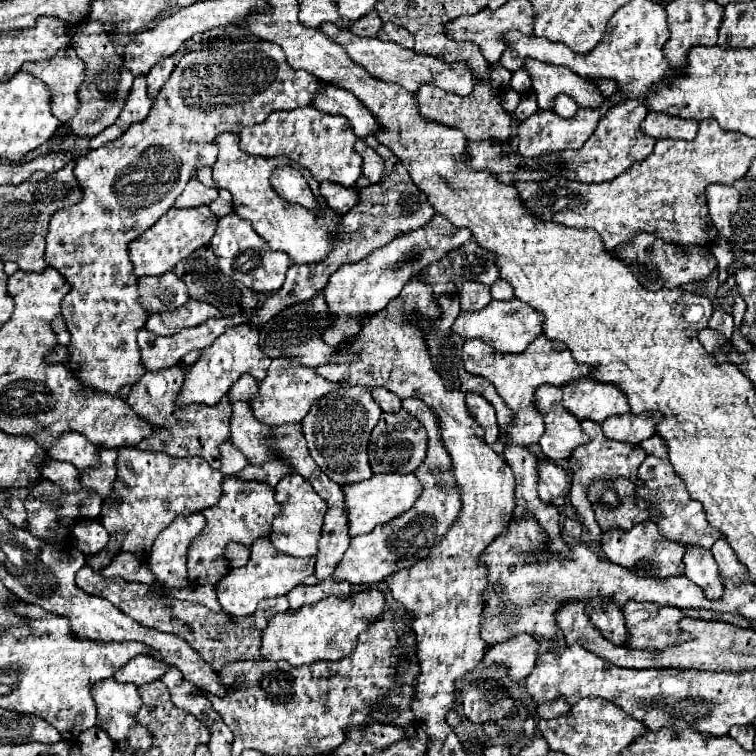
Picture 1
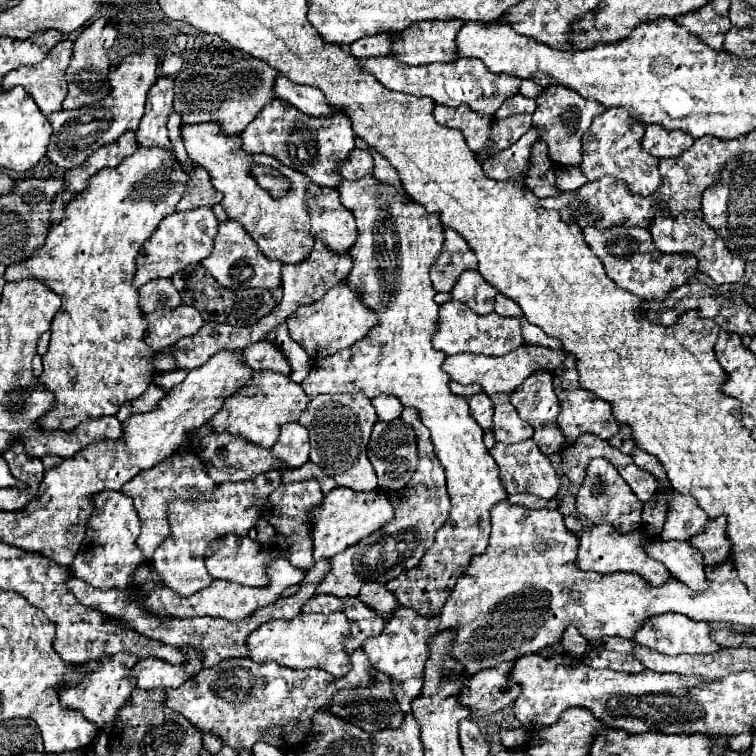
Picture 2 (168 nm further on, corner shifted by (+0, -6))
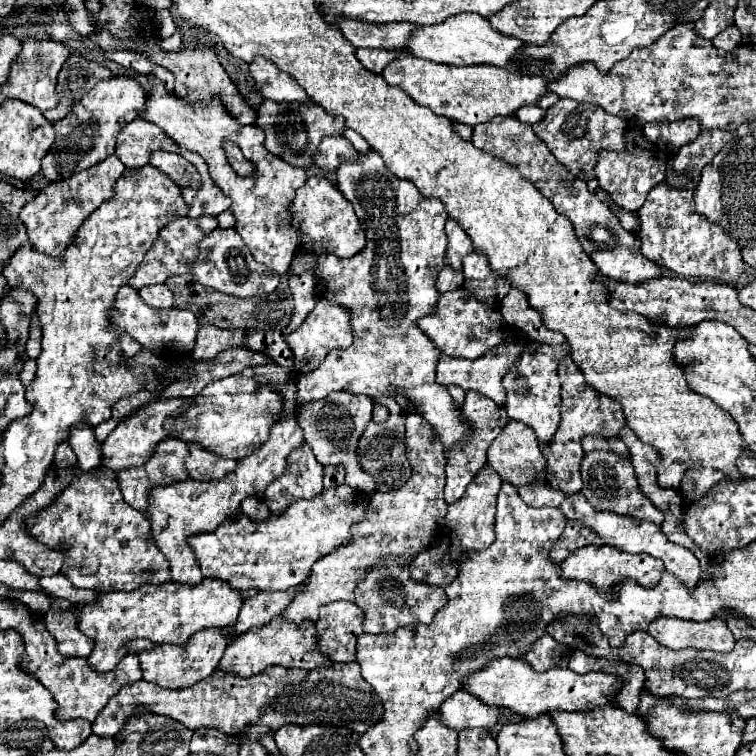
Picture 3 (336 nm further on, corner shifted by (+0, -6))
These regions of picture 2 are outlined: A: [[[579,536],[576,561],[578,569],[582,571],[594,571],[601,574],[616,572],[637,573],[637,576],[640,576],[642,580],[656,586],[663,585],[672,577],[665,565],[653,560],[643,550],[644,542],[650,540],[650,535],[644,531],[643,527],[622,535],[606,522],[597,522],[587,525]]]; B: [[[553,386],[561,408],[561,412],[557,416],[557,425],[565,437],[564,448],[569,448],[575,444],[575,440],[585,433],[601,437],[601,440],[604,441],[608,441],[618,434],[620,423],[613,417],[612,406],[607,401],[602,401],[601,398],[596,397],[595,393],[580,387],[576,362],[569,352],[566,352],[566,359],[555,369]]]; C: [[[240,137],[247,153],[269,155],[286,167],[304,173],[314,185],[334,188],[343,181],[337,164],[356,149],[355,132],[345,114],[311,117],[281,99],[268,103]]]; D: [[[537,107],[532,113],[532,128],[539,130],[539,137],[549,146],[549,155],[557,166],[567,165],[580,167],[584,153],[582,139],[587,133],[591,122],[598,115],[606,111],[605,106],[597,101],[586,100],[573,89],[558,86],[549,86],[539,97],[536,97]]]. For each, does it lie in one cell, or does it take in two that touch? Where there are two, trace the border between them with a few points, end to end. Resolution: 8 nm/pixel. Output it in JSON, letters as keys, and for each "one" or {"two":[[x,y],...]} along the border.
{"A":"one","B":"one","C":"one","D":"one"}

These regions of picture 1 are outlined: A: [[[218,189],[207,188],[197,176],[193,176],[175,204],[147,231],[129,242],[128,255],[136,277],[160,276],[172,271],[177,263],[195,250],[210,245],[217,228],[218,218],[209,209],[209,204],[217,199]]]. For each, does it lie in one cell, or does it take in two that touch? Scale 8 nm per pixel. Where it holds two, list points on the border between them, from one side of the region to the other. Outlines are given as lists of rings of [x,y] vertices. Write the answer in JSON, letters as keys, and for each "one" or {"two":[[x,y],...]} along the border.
{"A":{"two":[[174,206],[179,208],[205,204],[208,206]]}}

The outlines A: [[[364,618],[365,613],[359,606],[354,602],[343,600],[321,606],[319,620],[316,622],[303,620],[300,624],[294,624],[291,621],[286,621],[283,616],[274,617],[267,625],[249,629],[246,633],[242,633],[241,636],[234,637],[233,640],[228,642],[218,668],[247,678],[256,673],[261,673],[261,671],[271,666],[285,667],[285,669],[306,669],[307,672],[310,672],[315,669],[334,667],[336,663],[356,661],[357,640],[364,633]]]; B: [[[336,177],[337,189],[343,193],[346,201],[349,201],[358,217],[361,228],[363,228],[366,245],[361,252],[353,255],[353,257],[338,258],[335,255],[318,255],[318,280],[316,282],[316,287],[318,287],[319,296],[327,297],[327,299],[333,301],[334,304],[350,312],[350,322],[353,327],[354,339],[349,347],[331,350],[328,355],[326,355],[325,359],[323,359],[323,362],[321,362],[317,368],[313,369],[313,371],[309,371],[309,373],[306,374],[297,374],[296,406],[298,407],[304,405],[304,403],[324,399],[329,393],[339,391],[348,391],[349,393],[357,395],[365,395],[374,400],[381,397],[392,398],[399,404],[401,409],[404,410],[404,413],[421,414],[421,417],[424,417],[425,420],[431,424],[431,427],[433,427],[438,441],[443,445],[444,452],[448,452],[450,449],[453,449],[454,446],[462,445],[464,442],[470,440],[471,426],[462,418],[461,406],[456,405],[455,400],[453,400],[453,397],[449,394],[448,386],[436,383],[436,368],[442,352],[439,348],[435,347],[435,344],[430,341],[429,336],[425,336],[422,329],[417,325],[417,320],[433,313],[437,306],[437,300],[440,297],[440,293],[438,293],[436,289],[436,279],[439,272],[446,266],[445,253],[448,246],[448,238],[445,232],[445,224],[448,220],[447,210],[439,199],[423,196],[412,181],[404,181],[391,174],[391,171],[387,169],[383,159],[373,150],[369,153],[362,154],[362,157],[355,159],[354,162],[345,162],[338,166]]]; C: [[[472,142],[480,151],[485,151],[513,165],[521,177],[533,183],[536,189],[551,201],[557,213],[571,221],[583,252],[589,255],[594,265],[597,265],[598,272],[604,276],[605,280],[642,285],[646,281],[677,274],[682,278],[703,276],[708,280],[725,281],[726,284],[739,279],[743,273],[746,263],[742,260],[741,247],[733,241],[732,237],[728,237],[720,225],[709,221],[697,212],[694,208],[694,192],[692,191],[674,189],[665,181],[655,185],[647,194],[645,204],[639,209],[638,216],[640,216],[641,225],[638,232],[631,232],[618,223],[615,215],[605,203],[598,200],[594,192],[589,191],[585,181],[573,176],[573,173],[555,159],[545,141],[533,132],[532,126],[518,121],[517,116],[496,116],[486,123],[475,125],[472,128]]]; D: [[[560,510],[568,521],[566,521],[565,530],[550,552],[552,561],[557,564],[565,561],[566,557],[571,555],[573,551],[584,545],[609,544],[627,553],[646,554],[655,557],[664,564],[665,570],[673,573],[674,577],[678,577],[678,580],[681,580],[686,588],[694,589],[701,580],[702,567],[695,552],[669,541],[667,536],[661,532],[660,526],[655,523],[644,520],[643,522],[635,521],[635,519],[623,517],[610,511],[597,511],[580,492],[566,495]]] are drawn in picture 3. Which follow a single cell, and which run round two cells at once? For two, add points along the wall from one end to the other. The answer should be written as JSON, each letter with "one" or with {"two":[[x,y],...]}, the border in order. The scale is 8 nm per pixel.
{"A":{"two":[[316,622],[317,647],[336,662]]},"B":"one","C":{"two":[[638,232],[637,239],[640,242],[640,251],[650,260],[663,265],[671,273]]},"D":{"two":[[568,520],[576,519],[591,529],[604,543]]}}

